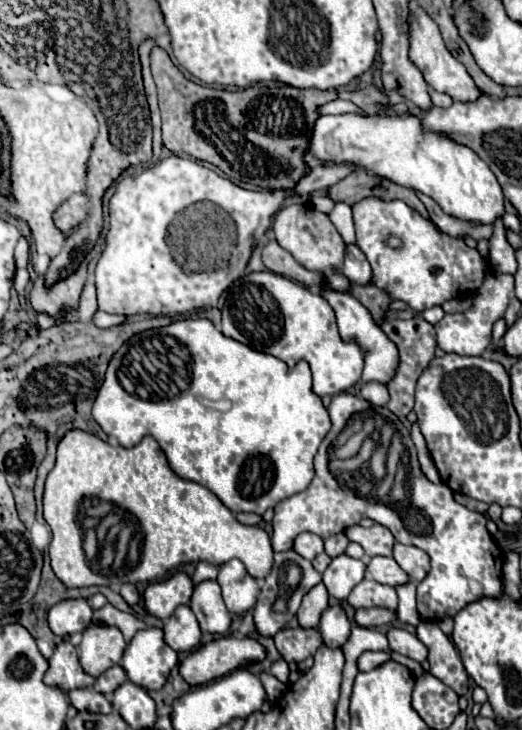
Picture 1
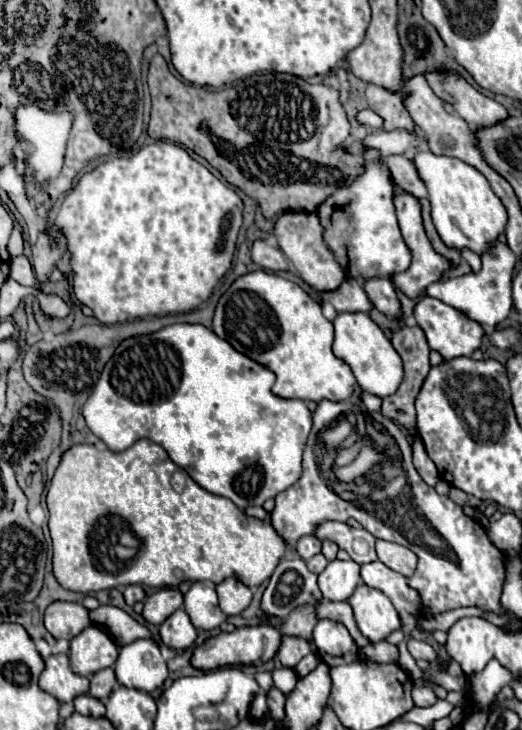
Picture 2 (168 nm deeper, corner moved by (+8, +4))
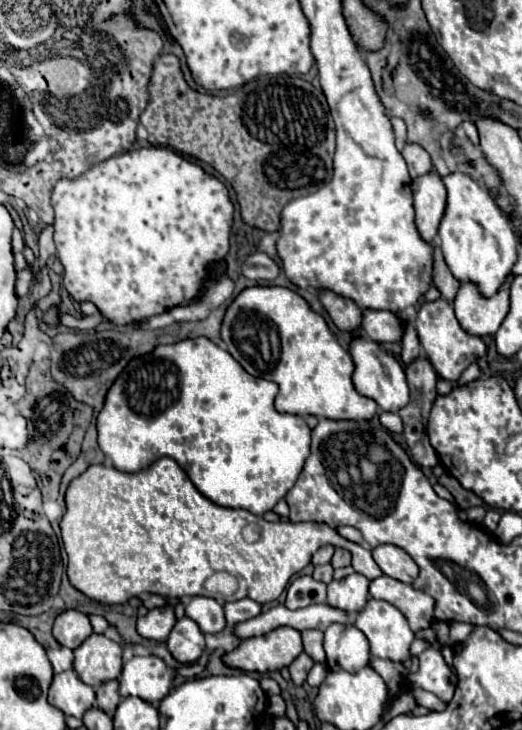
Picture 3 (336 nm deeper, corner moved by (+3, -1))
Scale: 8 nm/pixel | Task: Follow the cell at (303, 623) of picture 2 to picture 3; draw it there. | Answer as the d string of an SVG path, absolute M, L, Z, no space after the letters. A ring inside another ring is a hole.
M311 629L311 631L303 631L303 633L301 633L301 637L303 637L305 653L307 653L313 661L321 661L321 663L325 663L323 633L321 633L321 631L317 631L317 629Z

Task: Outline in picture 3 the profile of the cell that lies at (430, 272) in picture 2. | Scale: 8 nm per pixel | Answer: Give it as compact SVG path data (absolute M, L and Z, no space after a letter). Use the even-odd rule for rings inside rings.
M427 173L413 181L415 225L425 243L431 243L437 235L437 227L445 209L445 197L447 193L439 175Z

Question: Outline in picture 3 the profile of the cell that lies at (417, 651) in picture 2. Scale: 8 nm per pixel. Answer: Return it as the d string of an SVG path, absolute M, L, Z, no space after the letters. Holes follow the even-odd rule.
M431 645L419 655L419 671L415 673L415 679L409 683L411 687L421 687L425 691L431 691L441 701L449 703L455 693L455 687L451 685L449 677L451 677L451 669L443 661L439 647Z

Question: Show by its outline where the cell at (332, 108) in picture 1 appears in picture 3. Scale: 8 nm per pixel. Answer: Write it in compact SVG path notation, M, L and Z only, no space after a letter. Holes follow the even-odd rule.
M391 117L391 125L393 125L393 133L395 133L395 141L397 141L397 149L401 151L405 145L405 123L399 117Z

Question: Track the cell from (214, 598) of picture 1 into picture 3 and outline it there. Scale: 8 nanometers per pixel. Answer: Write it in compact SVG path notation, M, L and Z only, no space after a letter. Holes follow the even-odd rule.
M205 595L193 597L191 603L185 607L185 613L199 625L203 633L219 633L225 629L223 607L213 597Z

